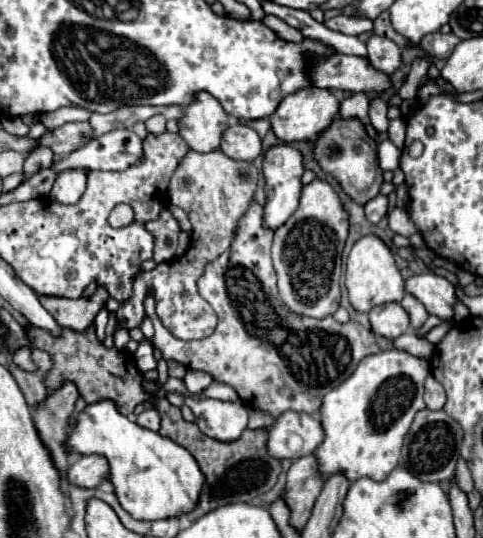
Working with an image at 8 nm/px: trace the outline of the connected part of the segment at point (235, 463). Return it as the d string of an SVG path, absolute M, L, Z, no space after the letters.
M156 400L154 402L156 410L162 416L162 426L160 426L160 434L170 438L172 442L184 446L198 462L200 470L206 476L202 494L200 494L200 502L198 506L188 514L190 518L202 518L204 514L226 506L226 504L236 504L236 502L252 502L254 498L258 498L260 494L268 492L280 472L282 472L282 462L276 460L274 456L268 456L268 430L266 428L258 428L258 430L244 430L242 436L234 442L220 442L220 440L212 440L208 436L204 436L204 432L200 432L198 424L186 422L182 418L180 408L172 406L168 400Z

